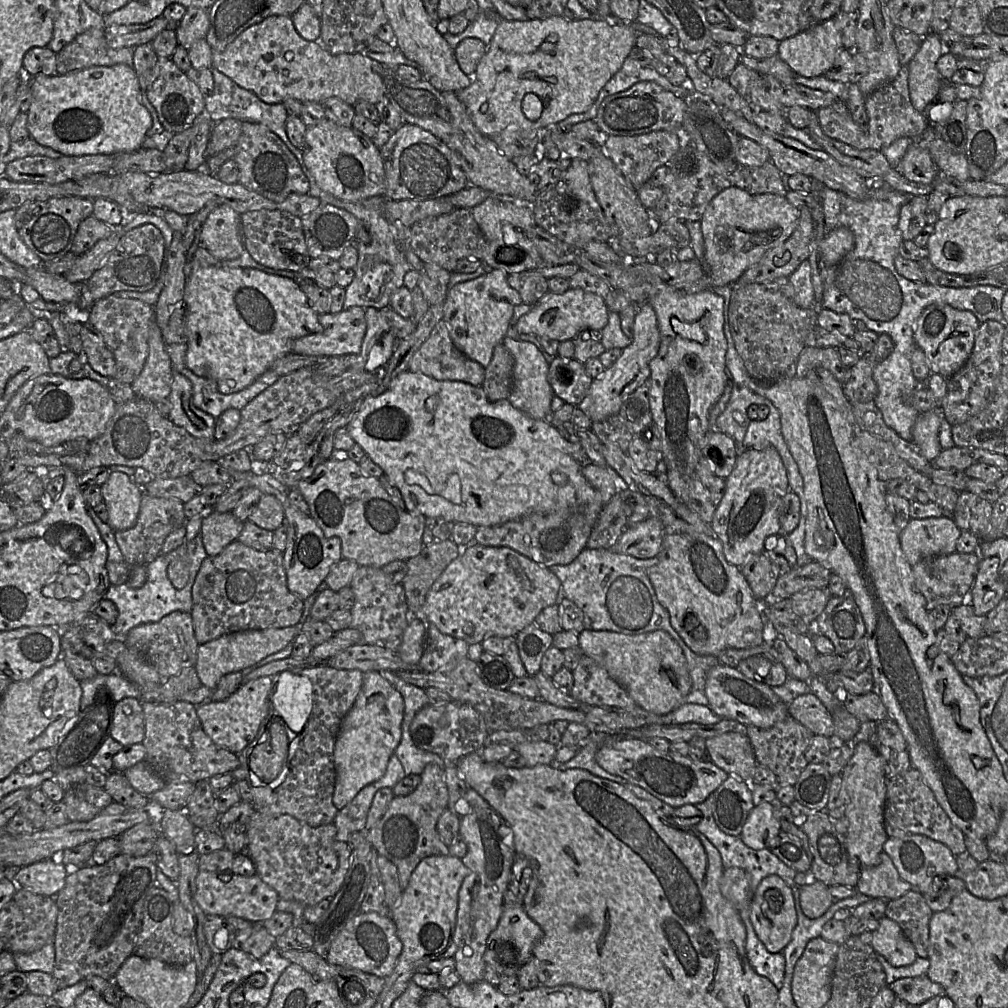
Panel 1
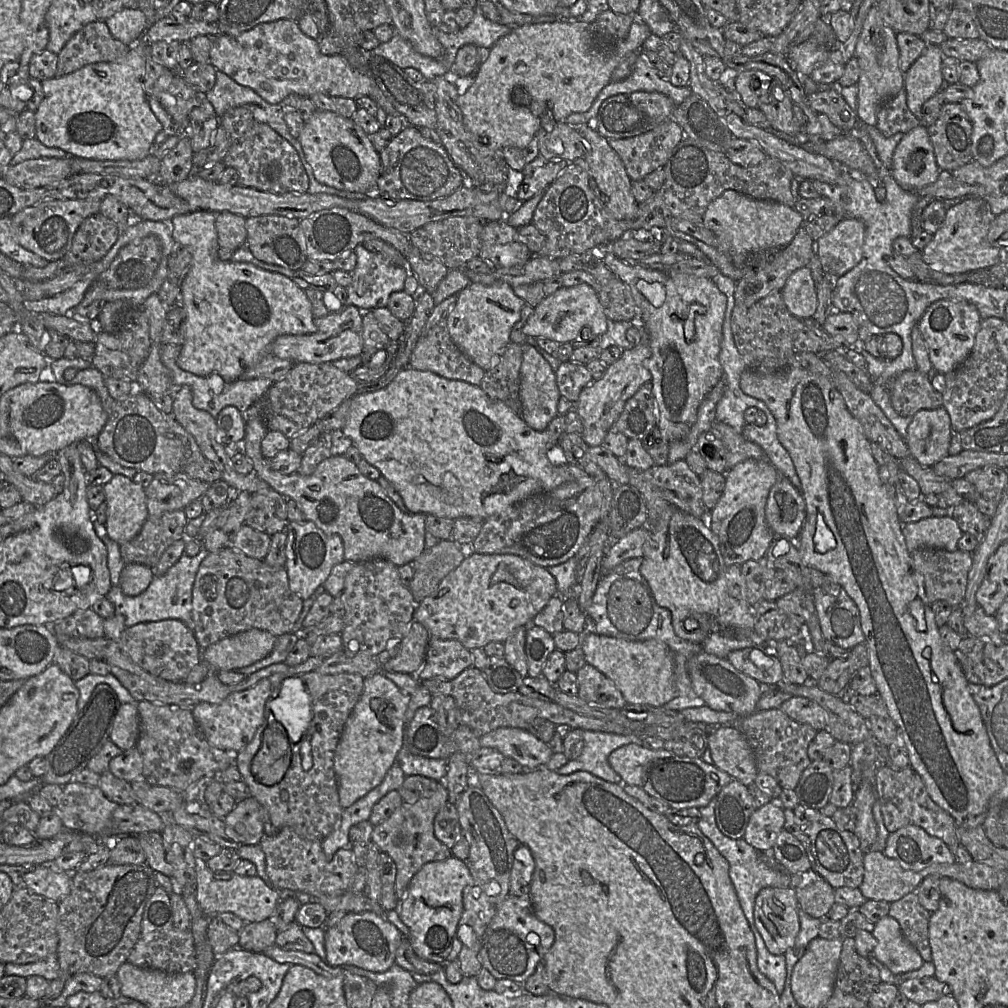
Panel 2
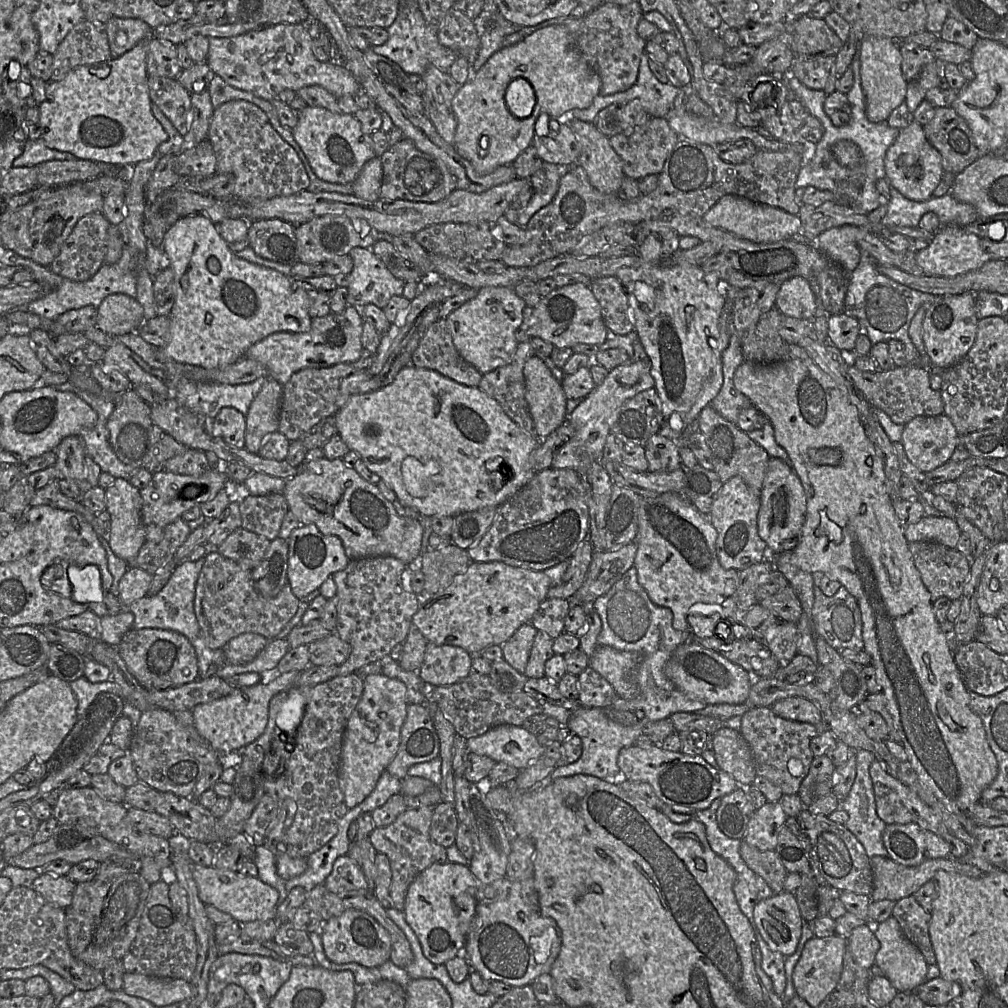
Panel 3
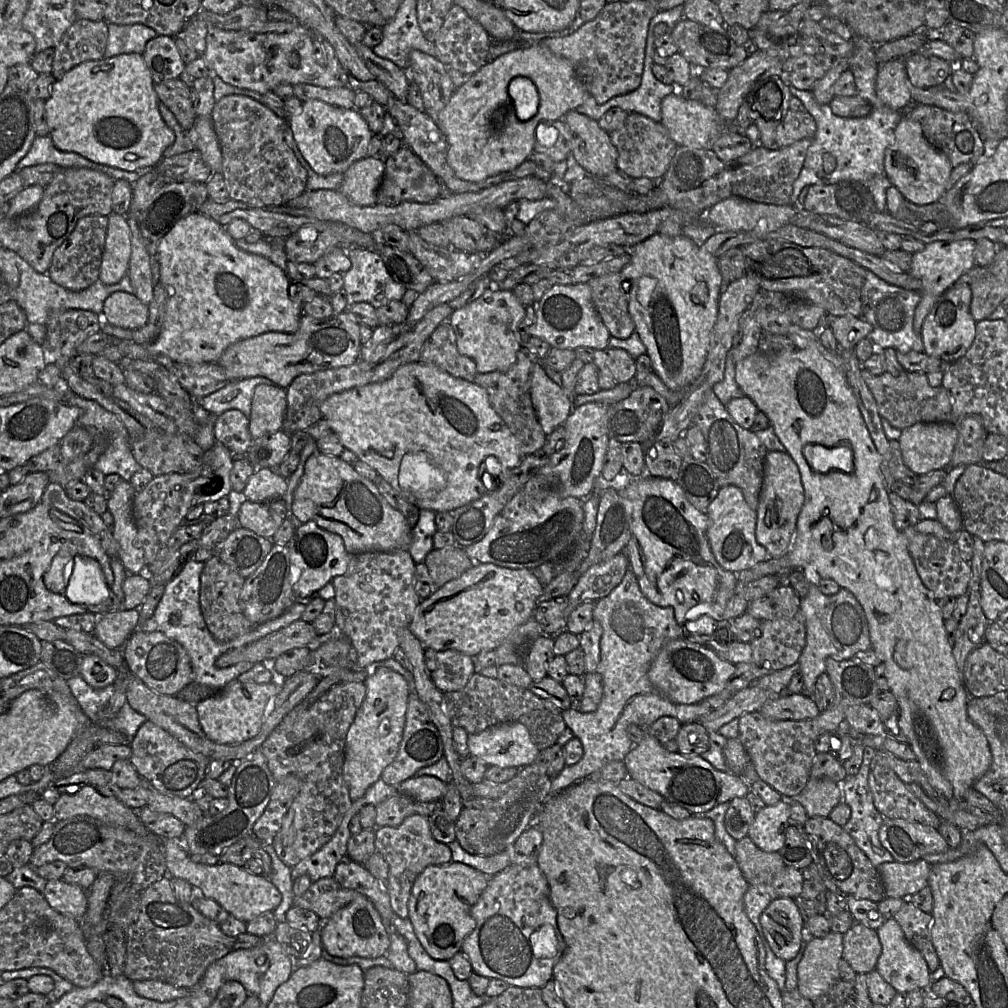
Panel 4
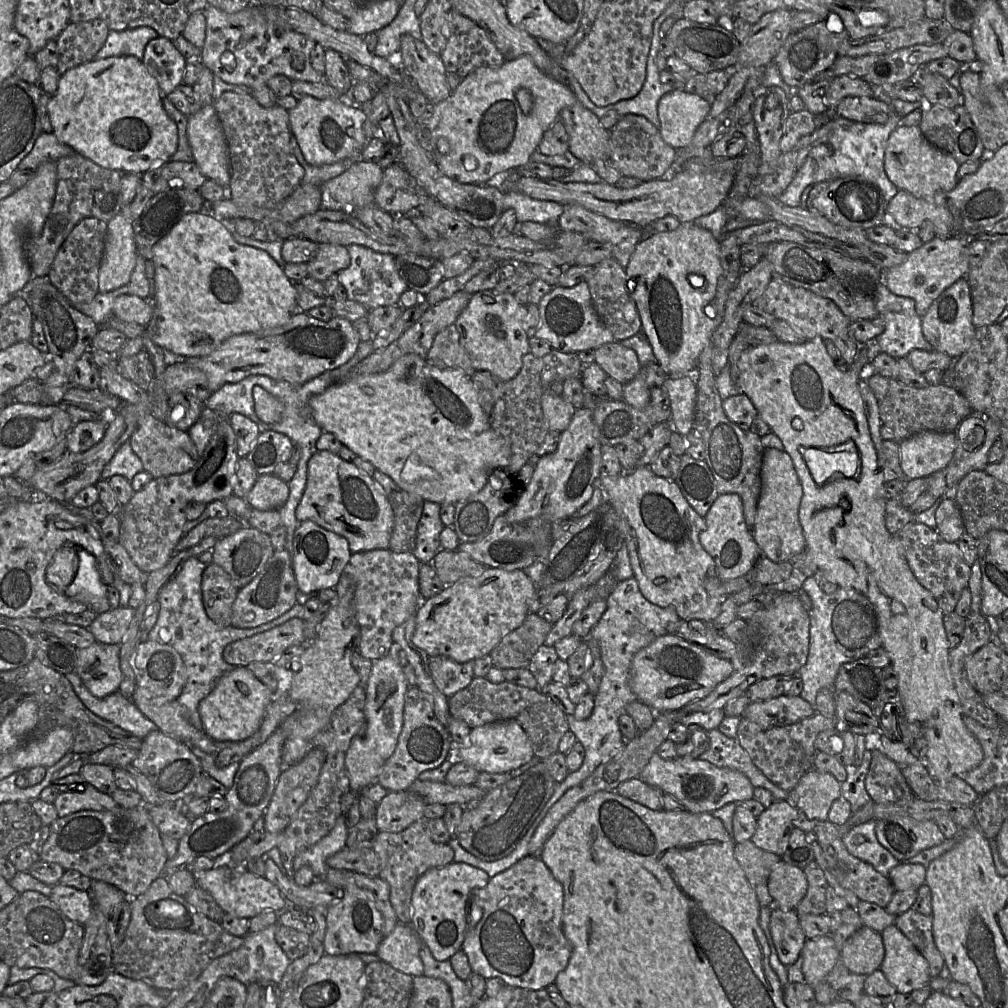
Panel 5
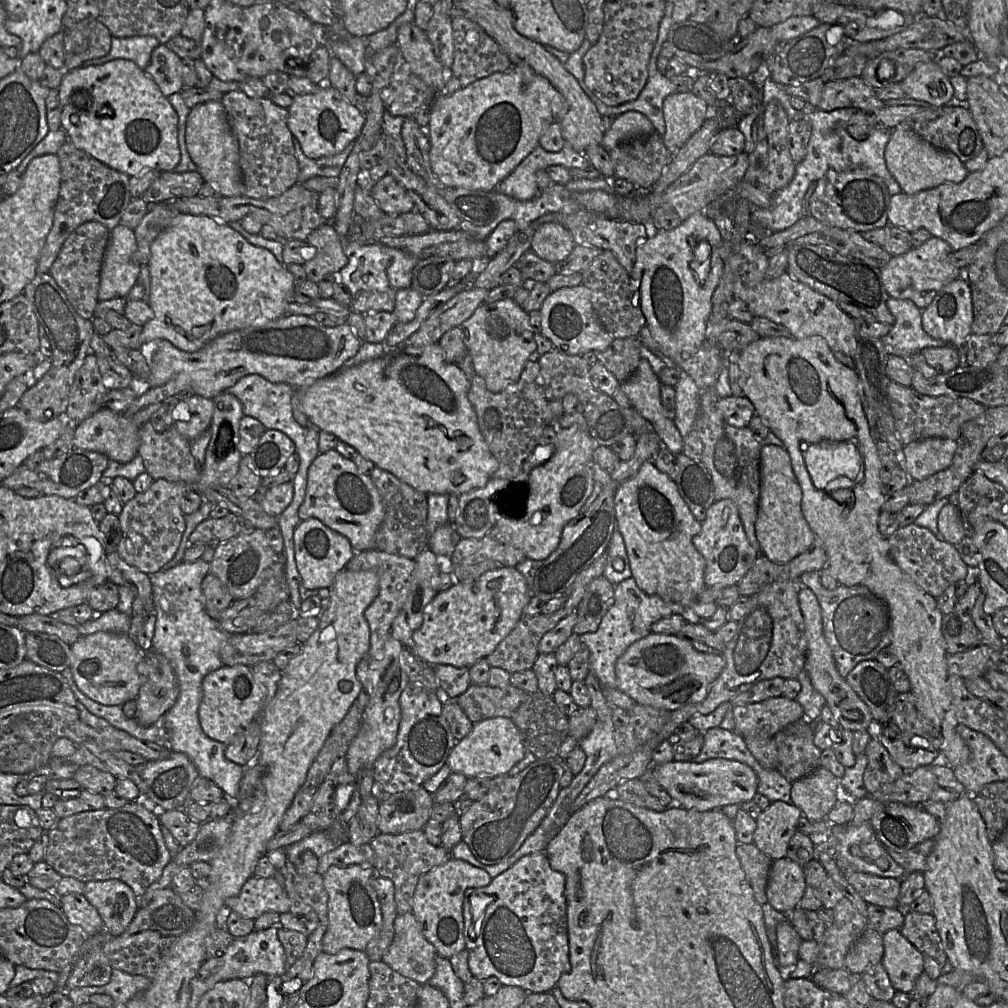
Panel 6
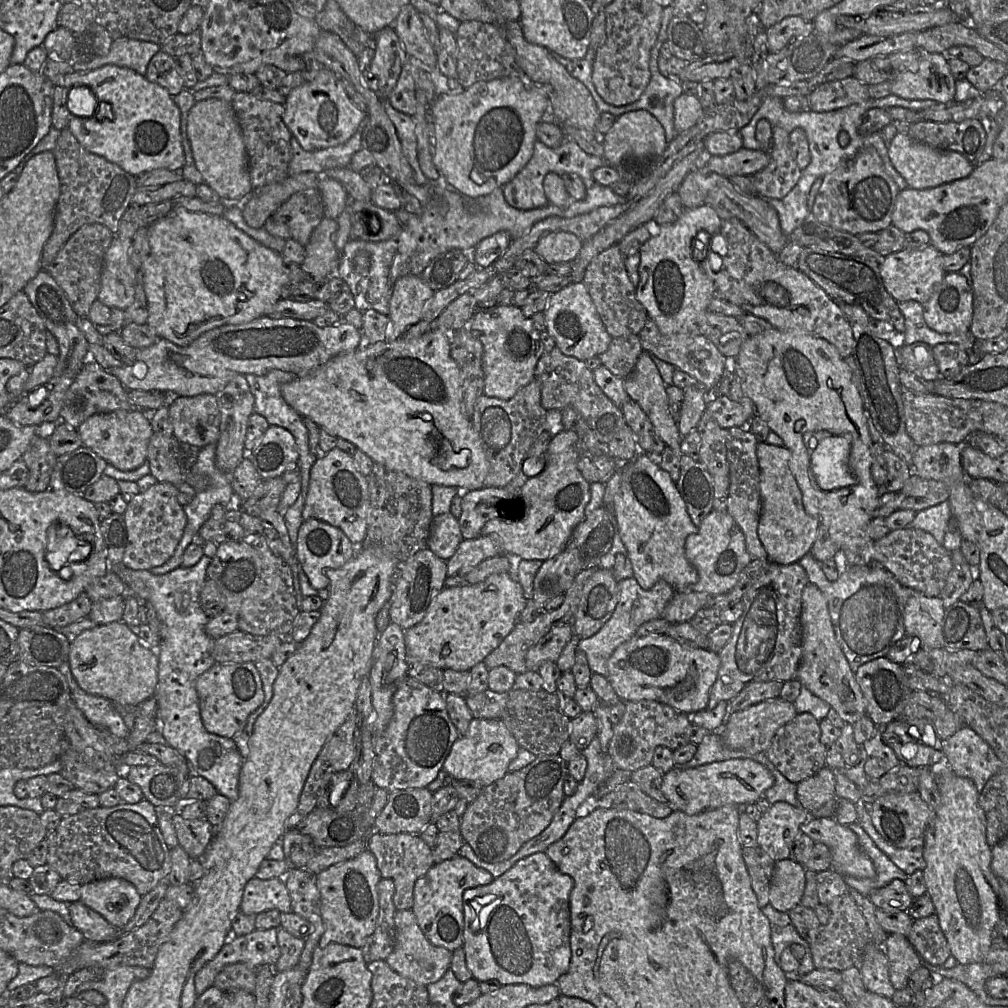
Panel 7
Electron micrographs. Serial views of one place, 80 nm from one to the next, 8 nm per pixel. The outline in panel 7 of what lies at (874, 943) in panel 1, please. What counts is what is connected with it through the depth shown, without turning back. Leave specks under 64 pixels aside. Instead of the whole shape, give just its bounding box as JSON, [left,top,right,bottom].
[883,934,922,990]

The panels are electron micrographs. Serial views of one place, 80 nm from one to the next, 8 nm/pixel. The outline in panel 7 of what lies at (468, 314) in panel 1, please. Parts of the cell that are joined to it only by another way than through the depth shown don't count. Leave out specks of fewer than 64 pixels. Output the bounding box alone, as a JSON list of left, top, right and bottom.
[464,305,545,400]

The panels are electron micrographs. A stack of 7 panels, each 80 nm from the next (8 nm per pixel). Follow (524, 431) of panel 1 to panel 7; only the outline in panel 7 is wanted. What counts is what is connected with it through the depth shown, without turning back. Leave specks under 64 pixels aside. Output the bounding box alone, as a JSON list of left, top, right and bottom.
[281,329,490,491]

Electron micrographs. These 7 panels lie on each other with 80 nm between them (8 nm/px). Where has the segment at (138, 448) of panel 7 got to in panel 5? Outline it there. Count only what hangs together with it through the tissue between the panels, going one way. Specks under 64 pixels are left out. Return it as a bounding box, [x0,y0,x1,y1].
[67,417,109,453]

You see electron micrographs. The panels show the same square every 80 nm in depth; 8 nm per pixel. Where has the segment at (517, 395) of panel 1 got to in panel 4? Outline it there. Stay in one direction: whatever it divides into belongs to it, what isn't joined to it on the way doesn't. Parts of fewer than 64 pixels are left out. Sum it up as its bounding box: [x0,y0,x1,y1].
[531,361,574,436]

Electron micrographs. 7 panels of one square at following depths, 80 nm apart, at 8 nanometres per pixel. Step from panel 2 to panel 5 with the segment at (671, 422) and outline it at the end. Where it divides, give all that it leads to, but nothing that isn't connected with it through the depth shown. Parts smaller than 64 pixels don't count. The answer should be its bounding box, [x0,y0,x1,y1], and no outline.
[625,223,722,378]

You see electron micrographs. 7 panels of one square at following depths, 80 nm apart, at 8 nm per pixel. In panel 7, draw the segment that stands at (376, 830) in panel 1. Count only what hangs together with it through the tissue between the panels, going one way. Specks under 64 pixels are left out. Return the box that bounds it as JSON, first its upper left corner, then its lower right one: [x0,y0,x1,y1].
[367,832,434,910]

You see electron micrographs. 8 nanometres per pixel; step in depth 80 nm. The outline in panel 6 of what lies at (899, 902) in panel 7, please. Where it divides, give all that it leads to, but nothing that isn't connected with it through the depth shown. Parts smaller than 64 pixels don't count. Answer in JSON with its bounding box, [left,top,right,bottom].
[840,867,901,909]

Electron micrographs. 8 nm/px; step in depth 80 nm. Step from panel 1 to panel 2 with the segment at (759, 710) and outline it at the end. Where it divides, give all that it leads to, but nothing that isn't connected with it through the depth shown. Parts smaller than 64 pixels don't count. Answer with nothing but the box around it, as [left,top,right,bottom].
[687,651,765,718]

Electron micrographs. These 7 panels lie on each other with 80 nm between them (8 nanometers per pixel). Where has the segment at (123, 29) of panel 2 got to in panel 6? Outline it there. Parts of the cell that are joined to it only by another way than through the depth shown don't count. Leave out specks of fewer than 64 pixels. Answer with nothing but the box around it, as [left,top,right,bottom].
[81,36,160,70]

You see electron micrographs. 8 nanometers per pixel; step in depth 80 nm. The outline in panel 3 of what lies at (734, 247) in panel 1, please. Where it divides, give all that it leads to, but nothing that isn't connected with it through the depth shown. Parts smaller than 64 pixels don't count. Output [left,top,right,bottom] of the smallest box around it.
[702,194,801,243]

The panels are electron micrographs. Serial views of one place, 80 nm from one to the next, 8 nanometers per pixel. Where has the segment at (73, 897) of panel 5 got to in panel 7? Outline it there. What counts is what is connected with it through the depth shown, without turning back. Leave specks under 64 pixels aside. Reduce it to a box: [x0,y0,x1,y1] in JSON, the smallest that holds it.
[69,900,121,942]

